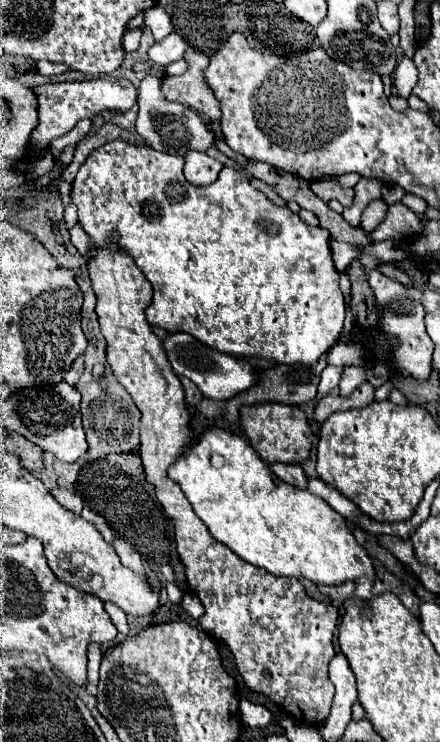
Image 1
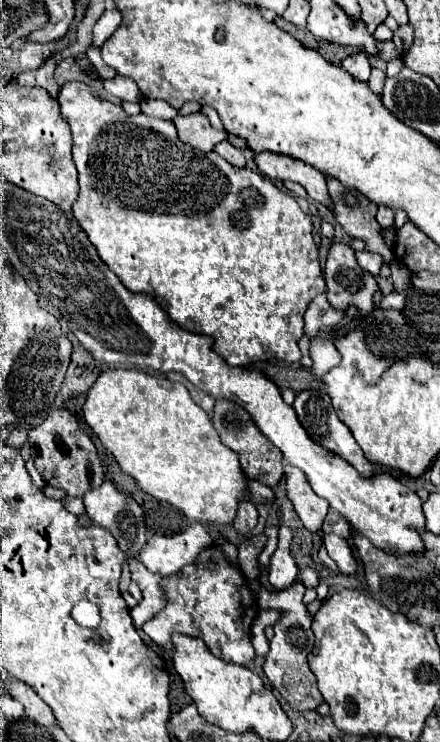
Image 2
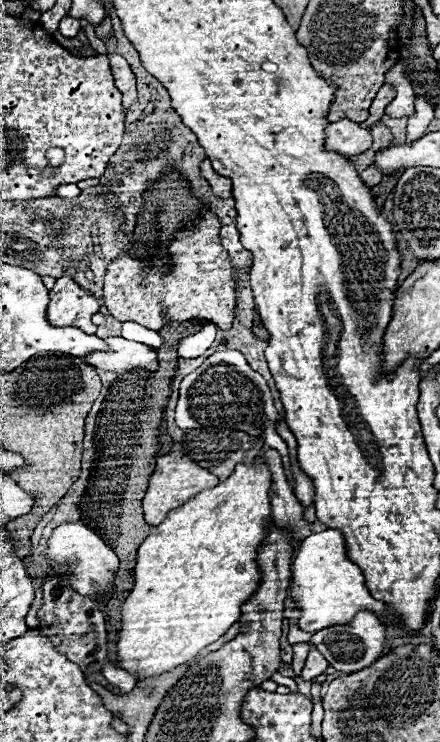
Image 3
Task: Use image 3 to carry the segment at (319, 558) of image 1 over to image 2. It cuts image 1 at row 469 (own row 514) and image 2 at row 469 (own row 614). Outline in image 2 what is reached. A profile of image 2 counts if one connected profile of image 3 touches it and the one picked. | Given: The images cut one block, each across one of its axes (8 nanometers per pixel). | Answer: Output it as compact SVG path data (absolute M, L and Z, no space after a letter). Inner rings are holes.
M104 370L86 392L82 416L104 448L112 452L118 466L130 474L146 494L176 506L196 522L210 526L232 524L238 502L246 500L246 476L238 466L238 456L220 442L210 416L190 398L182 384L138 370Z

